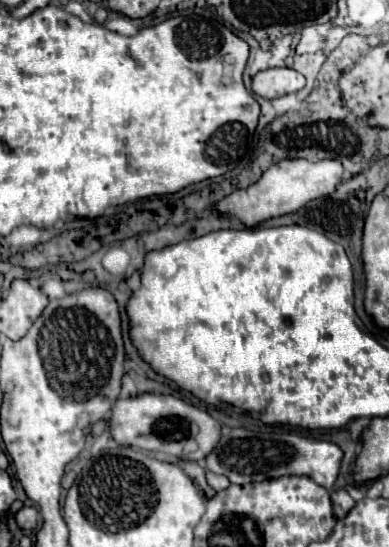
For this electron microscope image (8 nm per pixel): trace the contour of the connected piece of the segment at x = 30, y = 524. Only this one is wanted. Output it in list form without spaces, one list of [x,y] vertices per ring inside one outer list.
[[[22,507],[18,513],[16,513],[16,523],[26,529],[26,531],[32,531],[36,525],[38,525],[38,519],[40,519],[40,513],[36,507]]]

